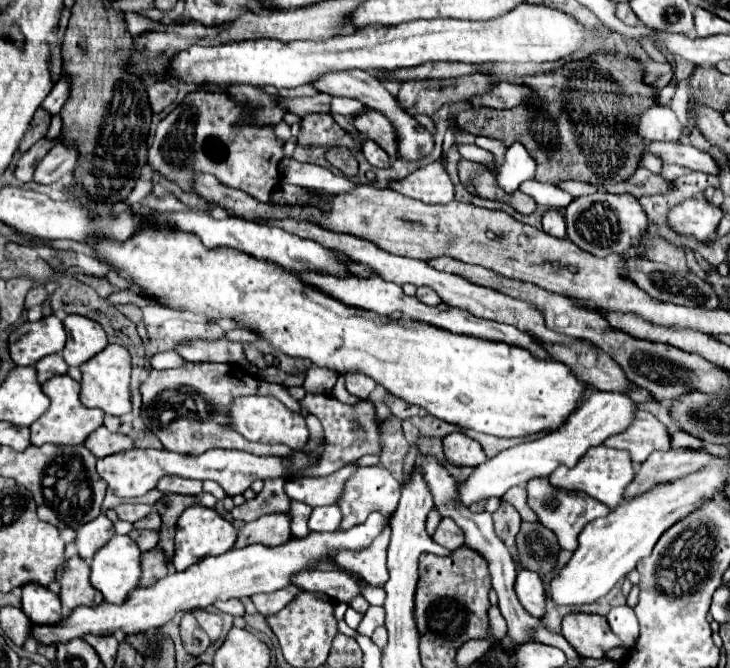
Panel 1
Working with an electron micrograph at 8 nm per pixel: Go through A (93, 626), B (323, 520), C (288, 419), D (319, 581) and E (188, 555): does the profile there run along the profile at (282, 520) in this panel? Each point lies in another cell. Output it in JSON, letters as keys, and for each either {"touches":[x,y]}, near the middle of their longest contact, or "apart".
{"A":{"touches":[263,545]},"B":"apart","C":"apart","D":"apart","E":{"touches":[235,540]}}

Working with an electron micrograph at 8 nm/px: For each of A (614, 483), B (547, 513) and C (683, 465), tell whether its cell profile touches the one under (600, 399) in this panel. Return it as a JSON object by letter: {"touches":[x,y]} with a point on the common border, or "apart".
{"A":{"touches":[577,462]},"B":{"touches":[536,477]},"C":"apart"}

